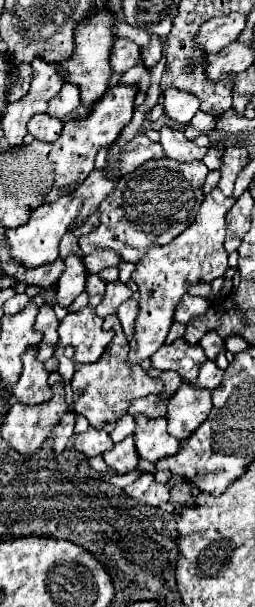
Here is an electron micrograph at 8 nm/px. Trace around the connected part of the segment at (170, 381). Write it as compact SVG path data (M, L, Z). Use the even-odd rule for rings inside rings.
M172 370L170 372L162 372L160 374L160 380L164 384L164 390L160 394L166 396L166 398L170 398L176 392L176 388L182 384L182 378L178 374L172 374Z

